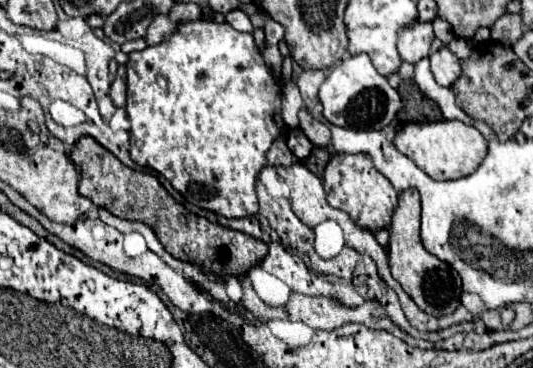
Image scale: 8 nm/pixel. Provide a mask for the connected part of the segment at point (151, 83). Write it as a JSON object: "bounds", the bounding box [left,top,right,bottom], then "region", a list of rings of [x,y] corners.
{"bounds":[125,20,285,218],"region":[[[211,20],[183,22],[161,44],[147,46],[141,52],[131,52],[129,60],[127,60],[127,106],[125,106],[125,110],[127,110],[129,122],[131,122],[131,130],[129,130],[129,134],[131,134],[131,160],[135,164],[157,170],[159,174],[163,174],[171,182],[171,186],[179,194],[183,194],[183,198],[187,202],[191,202],[191,204],[195,204],[203,210],[211,210],[217,216],[247,218],[247,216],[253,216],[259,210],[257,194],[255,194],[257,176],[269,164],[267,162],[267,152],[269,152],[271,144],[281,136],[281,130],[283,130],[285,122],[281,118],[281,86],[277,84],[271,70],[267,68],[267,64],[261,56],[261,50],[257,48],[257,44],[253,40],[253,34],[237,32],[227,22],[223,22],[223,24],[217,24],[217,22],[211,22]]]}

